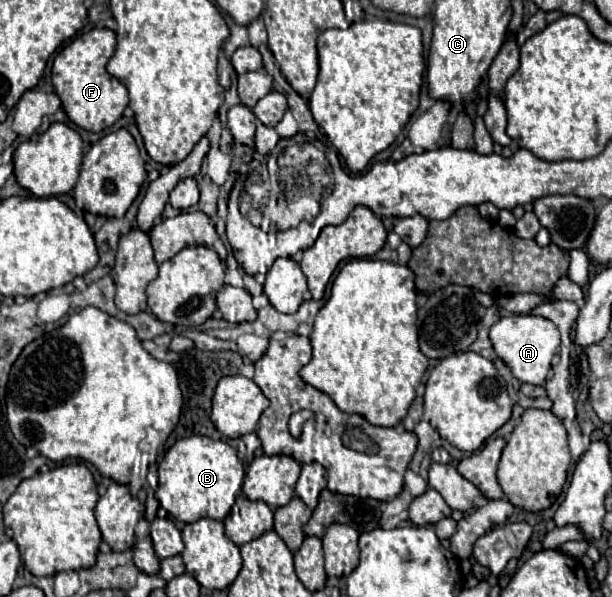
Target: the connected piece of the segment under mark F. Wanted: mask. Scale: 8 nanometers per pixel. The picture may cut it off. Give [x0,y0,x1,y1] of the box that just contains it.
[52,28,128,132]

